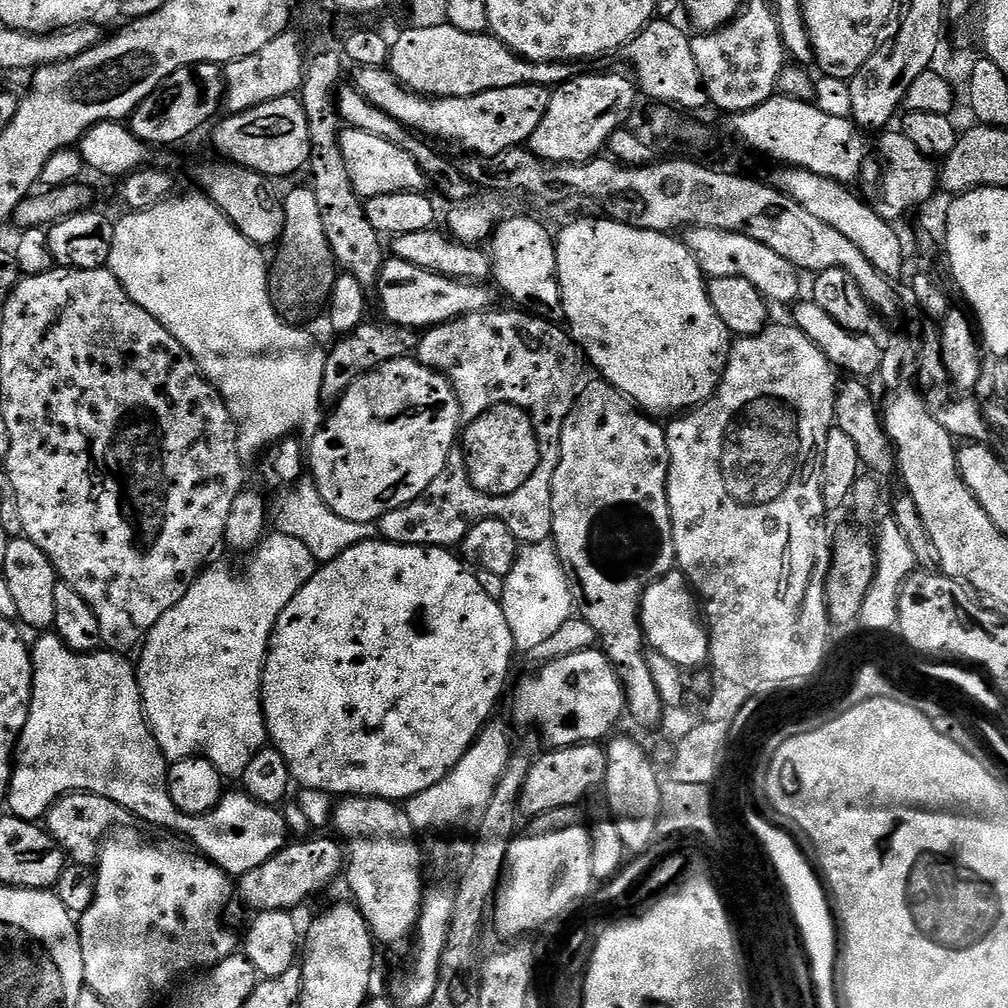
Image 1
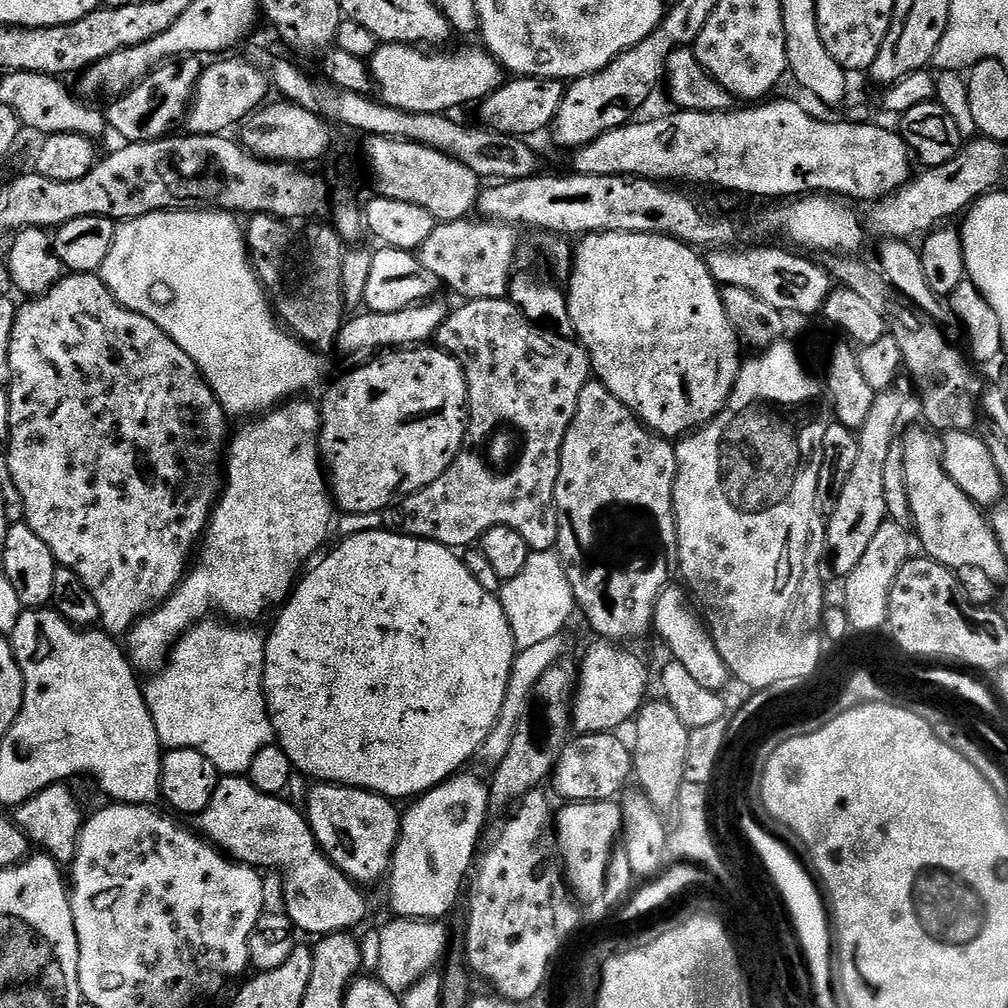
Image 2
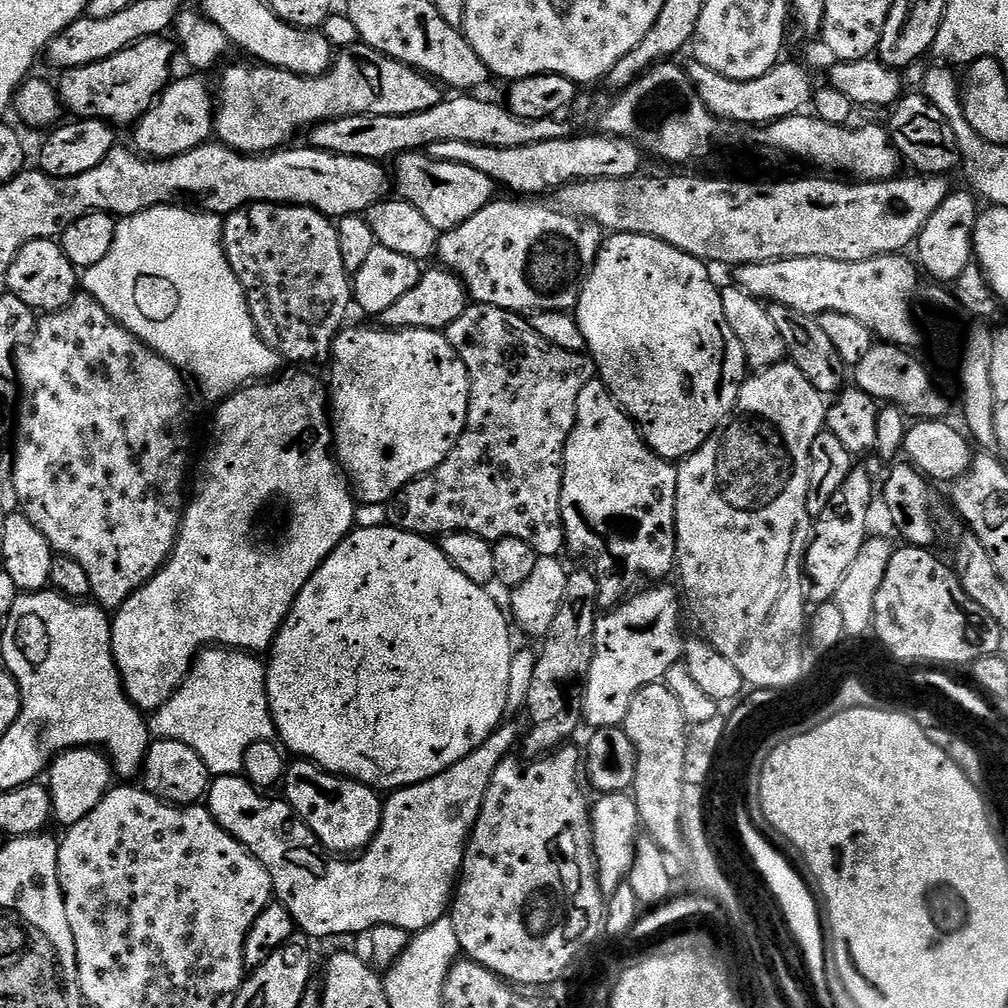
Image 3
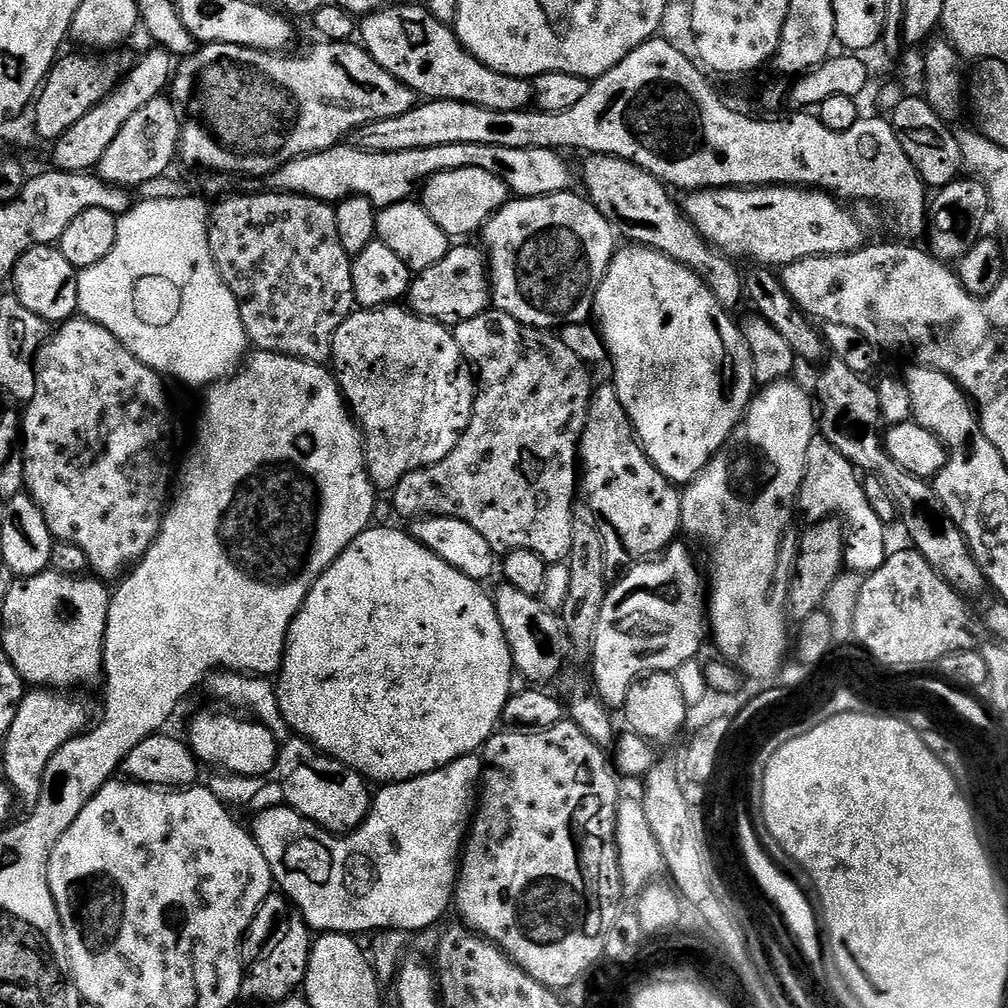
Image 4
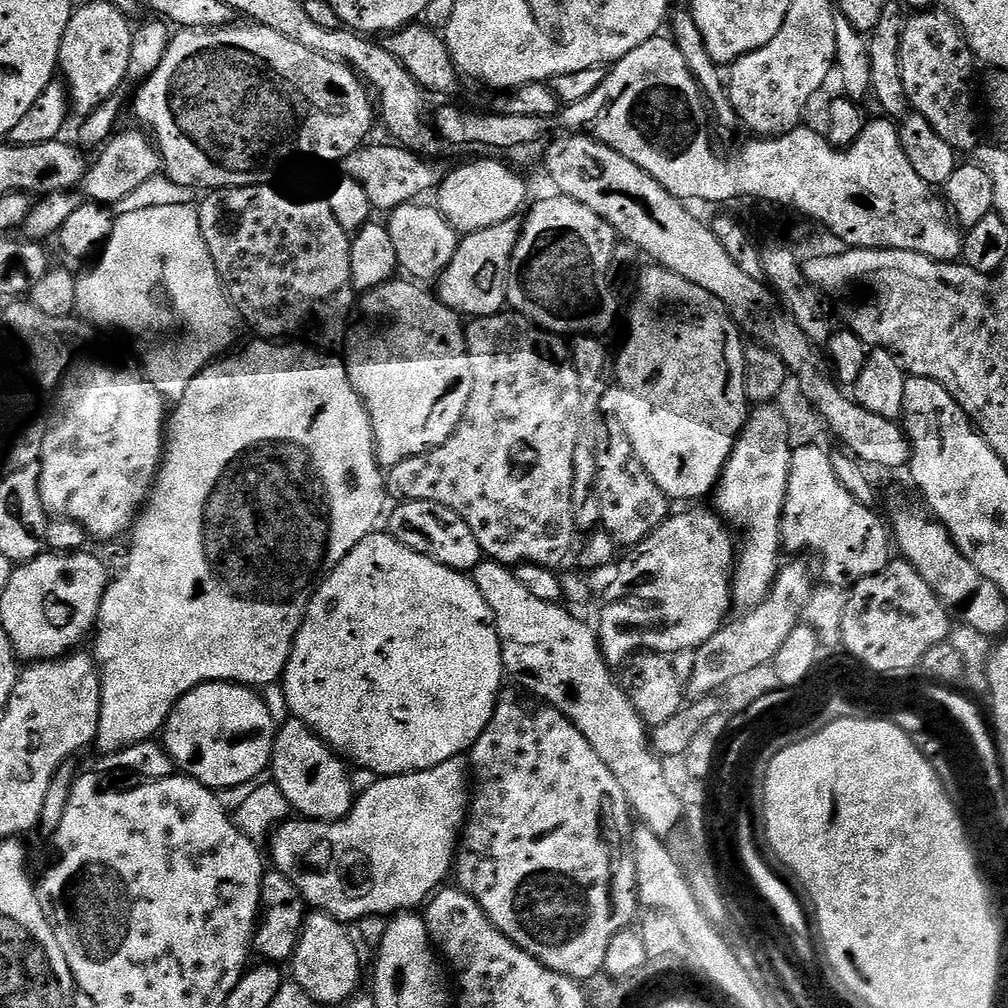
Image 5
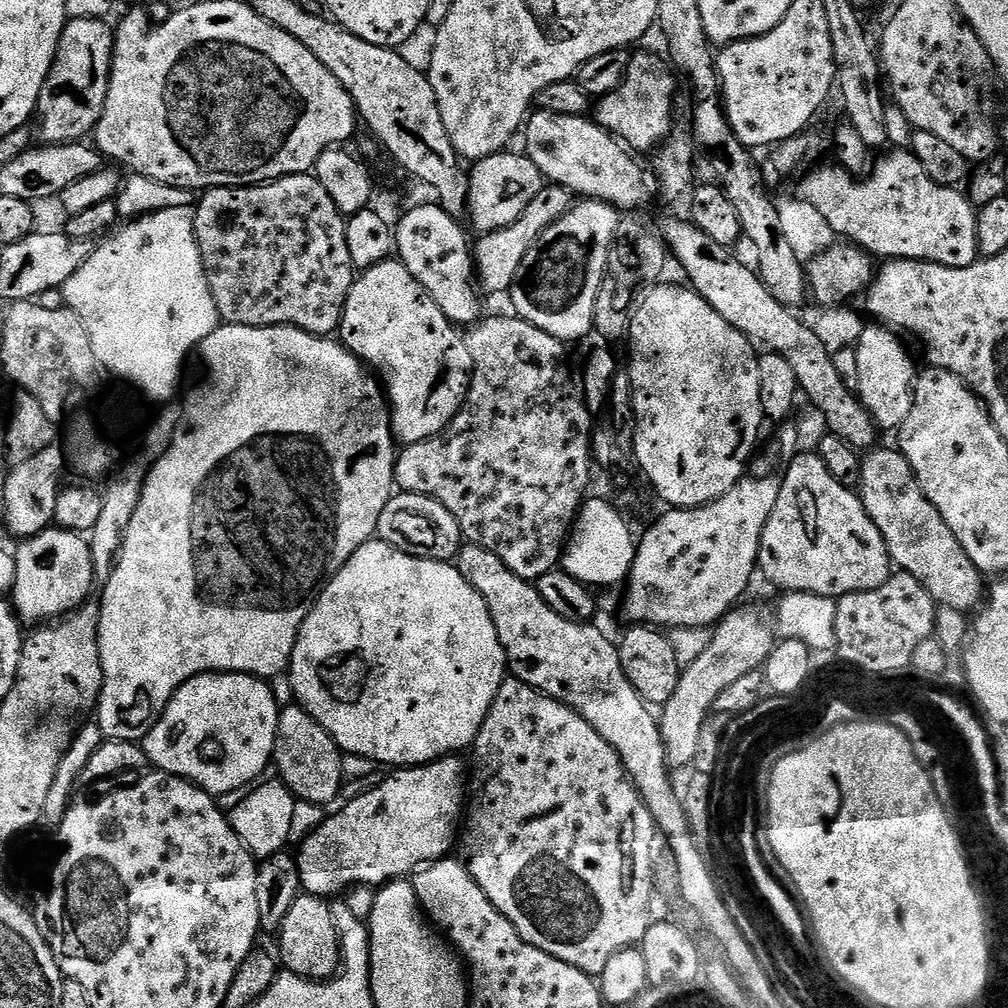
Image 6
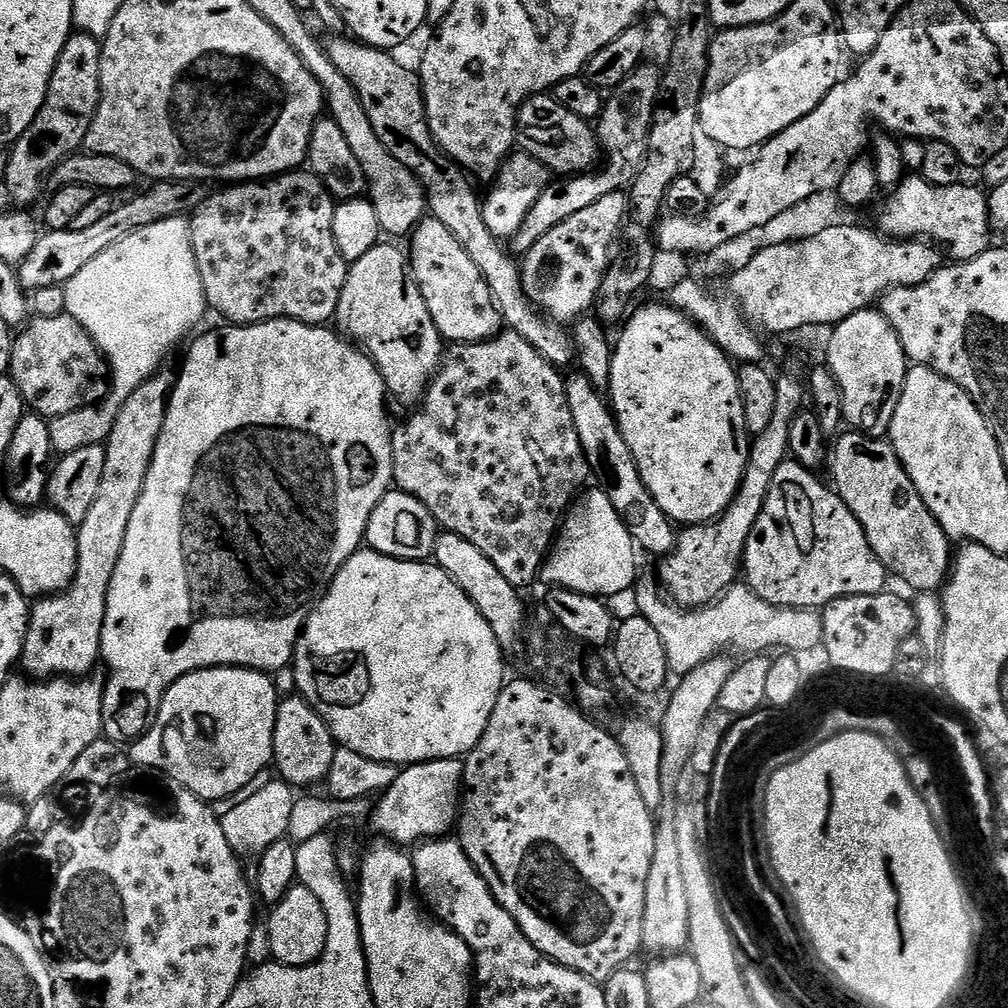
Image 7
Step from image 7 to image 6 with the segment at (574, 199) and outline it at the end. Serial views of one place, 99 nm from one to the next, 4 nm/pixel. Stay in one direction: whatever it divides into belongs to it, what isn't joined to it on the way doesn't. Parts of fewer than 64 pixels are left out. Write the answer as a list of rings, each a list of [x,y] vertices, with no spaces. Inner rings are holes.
[[[549,183],[541,188],[540,192],[526,206],[526,210],[511,224],[505,228],[499,228],[493,232],[483,233],[480,241],[474,244],[474,272],[478,277],[478,288],[481,293],[496,296],[499,292],[507,293],[516,276],[520,273],[522,262],[526,254],[536,247],[536,240],[558,218],[562,218],[572,209],[574,196],[567,188],[559,188],[557,184]]]

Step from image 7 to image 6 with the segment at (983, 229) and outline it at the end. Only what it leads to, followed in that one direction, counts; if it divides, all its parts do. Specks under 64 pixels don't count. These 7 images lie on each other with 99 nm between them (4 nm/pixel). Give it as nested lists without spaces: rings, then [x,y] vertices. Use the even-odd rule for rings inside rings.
[[[888,150],[876,161],[876,168],[870,175],[854,178],[847,170],[829,162],[825,168],[813,167],[813,172],[803,173],[799,199],[805,200],[826,218],[837,237],[847,243],[863,248],[873,257],[888,260],[924,260],[927,264],[941,264],[951,268],[969,268],[978,259],[978,226],[975,204],[959,187],[938,186],[922,170],[922,162],[910,150]]]

